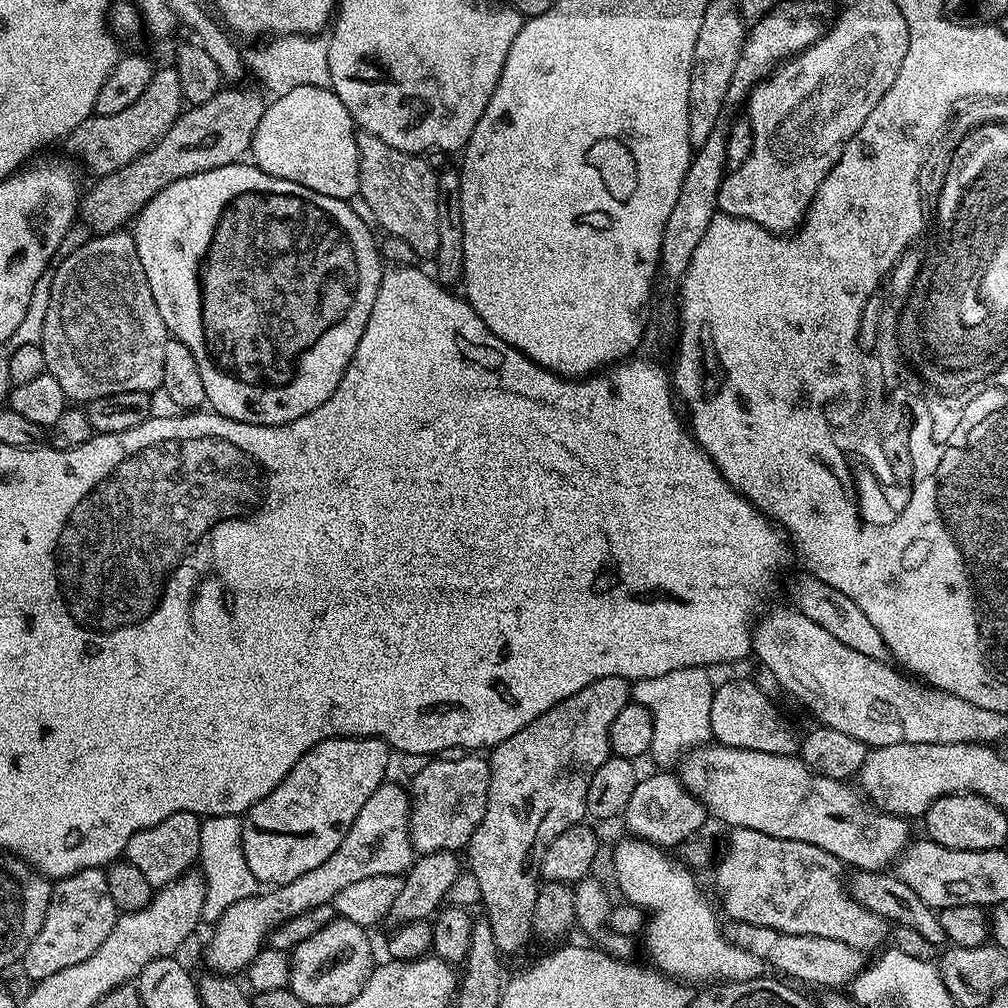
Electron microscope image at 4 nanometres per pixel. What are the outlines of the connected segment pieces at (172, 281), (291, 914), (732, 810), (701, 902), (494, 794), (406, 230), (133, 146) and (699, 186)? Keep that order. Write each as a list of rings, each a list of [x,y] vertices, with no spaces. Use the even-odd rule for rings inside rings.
[[[237,162],[218,166],[214,170],[206,170],[202,174],[187,176],[163,188],[136,217],[134,235],[138,246],[138,258],[142,262],[142,270],[146,270],[146,278],[150,282],[150,290],[154,294],[154,302],[158,302],[158,314],[162,314],[162,322],[168,328],[169,333],[175,339],[181,340],[190,350],[190,354],[194,354],[194,358],[198,361],[198,370],[202,373],[202,386],[206,386],[206,404],[211,411],[238,422],[278,426],[286,422],[294,422],[294,418],[302,418],[306,414],[310,414],[315,408],[322,406],[322,402],[326,402],[326,398],[330,398],[330,394],[334,394],[334,390],[338,390],[338,382],[342,382],[342,374],[346,374],[346,366],[350,366],[350,358],[354,358],[354,350],[358,350],[358,338],[362,338],[362,330],[366,330],[366,322],[370,318],[370,310],[374,306],[374,298],[378,294],[382,275],[382,261],[377,237],[372,237],[374,235],[373,229],[368,228],[366,222],[362,222],[362,218],[358,218],[358,214],[354,214],[349,201],[330,198],[326,194],[318,194],[314,190],[310,190],[306,186],[298,186],[298,182],[290,182],[286,178],[274,178],[263,172],[261,168],[257,168],[255,163]]]
[[[391,782],[381,784],[378,790],[374,790],[374,794],[370,794],[370,798],[363,804],[362,810],[358,810],[358,818],[354,818],[354,826],[350,826],[346,838],[342,838],[342,846],[338,846],[338,850],[334,850],[334,854],[330,854],[330,858],[326,858],[326,862],[322,862],[322,866],[314,866],[314,870],[302,874],[302,878],[294,878],[294,882],[261,891],[242,902],[234,902],[234,906],[230,906],[230,910],[226,910],[222,914],[222,918],[217,920],[211,929],[213,932],[212,941],[208,944],[208,964],[212,968],[209,969],[221,976],[235,977],[237,975],[235,972],[243,973],[251,960],[265,947],[268,933],[277,924],[286,922],[314,906],[332,904],[336,899],[338,890],[342,890],[354,882],[359,882],[361,878],[374,878],[374,874],[400,876],[407,873],[414,859],[410,835],[411,819],[412,801],[409,793],[405,789],[403,792],[398,785],[391,784]]]
[[[709,742],[679,761],[678,775],[686,790],[690,790],[703,802],[709,817],[716,819],[717,816],[722,823],[728,824],[729,829],[758,830],[774,838],[810,842],[810,846],[818,846],[834,854],[834,858],[838,858],[841,865],[853,864],[853,869],[862,872],[885,871],[899,859],[900,853],[910,843],[909,821],[905,817],[881,812],[865,797],[863,791],[855,787],[852,789],[851,783],[817,776],[796,754],[779,756],[758,750],[728,748],[725,744]]]
[[[627,838],[612,852],[612,872],[616,875],[616,884],[625,901],[644,909],[648,913],[642,938],[644,948],[652,959],[651,967],[655,971],[685,985],[707,986],[717,982],[732,980],[759,980],[765,975],[766,965],[758,954],[750,954],[750,950],[742,950],[734,946],[724,937],[721,921],[716,921],[700,884],[696,881],[697,873],[676,860],[665,849],[659,848],[649,840]]]
[[[621,676],[598,678],[598,682],[590,682],[590,686],[578,690],[578,694],[558,702],[558,706],[546,710],[546,714],[534,718],[534,722],[530,722],[530,726],[522,726],[522,730],[518,730],[518,734],[514,734],[514,738],[506,738],[506,742],[502,742],[497,748],[491,749],[490,759],[488,760],[488,765],[490,766],[490,790],[488,791],[488,801],[486,802],[486,814],[482,818],[482,822],[474,830],[474,834],[468,843],[466,849],[466,855],[468,855],[468,860],[466,856],[466,868],[467,871],[474,874],[474,878],[478,878],[480,904],[482,908],[488,911],[485,912],[486,918],[494,930],[494,942],[500,949],[520,948],[528,939],[533,939],[532,919],[534,918],[534,902],[538,898],[542,887],[542,877],[540,875],[542,858],[546,854],[550,842],[554,842],[554,838],[558,838],[558,834],[562,834],[562,830],[579,824],[585,819],[588,810],[586,806],[586,790],[590,790],[590,778],[594,778],[594,774],[598,771],[598,766],[602,766],[602,762],[606,762],[610,755],[608,746],[610,742],[610,725],[612,725],[618,713],[629,703],[629,681],[623,680]]]
[[[360,130],[356,134],[359,199],[370,205],[377,225],[390,236],[403,238],[421,258],[435,257],[438,250],[438,182],[437,173],[419,155],[394,150],[382,138]]]
[[[157,67],[152,73],[150,86],[146,86],[145,93],[142,98],[138,98],[138,102],[134,102],[134,106],[126,106],[126,110],[121,110],[118,114],[89,116],[67,137],[66,145],[93,172],[93,177],[108,176],[134,162],[134,158],[138,158],[143,152],[150,151],[163,138],[166,130],[174,126],[185,104],[182,82],[175,67]]]
[[[717,126],[702,142],[700,148],[695,149],[690,166],[686,170],[686,178],[682,178],[682,190],[678,190],[678,202],[674,202],[674,210],[670,210],[670,218],[666,218],[666,230],[662,238],[660,247],[660,266],[659,271],[668,276],[683,277],[684,271],[690,266],[690,258],[694,258],[694,250],[698,247],[698,242],[702,242],[702,234],[706,234],[706,226],[718,214],[716,203],[718,202],[718,190],[722,186],[726,175],[728,163],[726,162],[726,142],[728,133],[723,127]]]

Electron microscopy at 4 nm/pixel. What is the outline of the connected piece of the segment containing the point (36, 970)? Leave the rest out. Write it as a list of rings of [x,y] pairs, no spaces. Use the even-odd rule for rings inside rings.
[[[104,868],[78,870],[55,881],[46,906],[46,918],[42,918],[42,930],[34,934],[22,961],[22,969],[29,976],[29,981],[45,980],[50,978],[50,974],[58,974],[58,970],[86,962],[86,958],[106,942],[110,930],[114,930],[117,915],[114,898],[110,898],[108,873]]]

